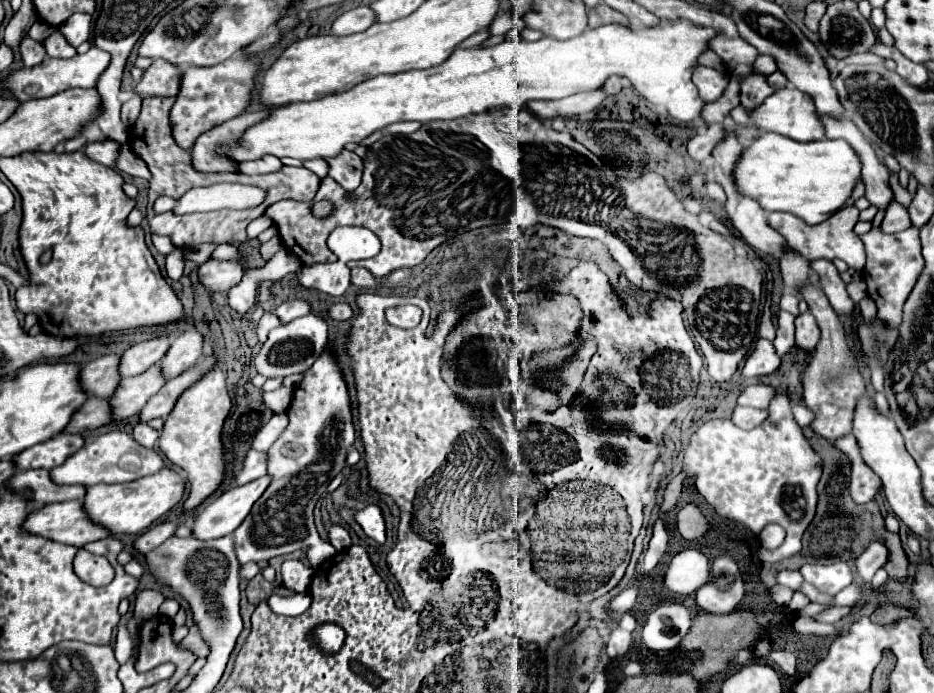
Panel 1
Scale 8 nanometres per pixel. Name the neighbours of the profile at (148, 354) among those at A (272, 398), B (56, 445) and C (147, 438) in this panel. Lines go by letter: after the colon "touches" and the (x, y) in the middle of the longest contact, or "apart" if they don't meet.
A: apart
B: apart
C: apart

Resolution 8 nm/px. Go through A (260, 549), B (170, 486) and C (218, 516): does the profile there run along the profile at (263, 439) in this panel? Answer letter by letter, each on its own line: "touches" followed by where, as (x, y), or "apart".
A: touches (281, 434)
B: apart
C: apart

